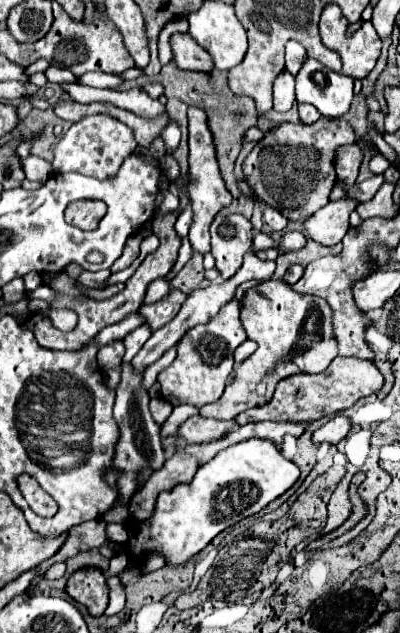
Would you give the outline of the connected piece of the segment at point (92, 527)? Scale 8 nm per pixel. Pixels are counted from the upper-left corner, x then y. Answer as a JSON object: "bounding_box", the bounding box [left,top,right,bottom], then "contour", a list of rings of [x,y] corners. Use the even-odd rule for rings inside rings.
{"bounding_box":[26,518,106,594],"contour":[[[102,518],[88,520],[88,522],[82,522],[82,524],[74,526],[74,528],[70,528],[70,536],[68,536],[64,548],[60,548],[60,552],[56,556],[52,556],[52,558],[44,560],[42,564],[38,564],[36,578],[30,582],[30,588],[26,590],[26,594],[34,594],[36,592],[38,582],[42,580],[44,572],[52,564],[64,562],[64,560],[68,560],[68,558],[72,558],[72,556],[76,556],[80,552],[86,552],[90,548],[100,548],[102,544],[106,544],[106,532],[104,530],[106,530],[106,522]]]}

